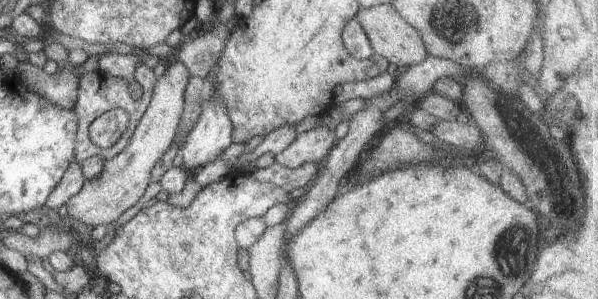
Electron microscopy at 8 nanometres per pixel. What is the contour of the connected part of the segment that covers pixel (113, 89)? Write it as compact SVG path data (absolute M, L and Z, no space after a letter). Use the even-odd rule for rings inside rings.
M140 63L134 72L135 82L139 83L141 89L143 89L143 95L141 95L140 99L133 99L131 97L131 91L129 91L129 83L126 79L120 77L111 77L104 73L96 73L90 75L84 75L79 77L79 87L77 87L77 102L75 103L75 107L73 107L73 111L75 111L75 115L77 115L77 133L75 133L75 160L79 163L85 161L92 156L101 157L104 161L107 159L111 159L111 157L115 157L117 153L121 153L123 149L129 143L129 139L131 135L133 135L133 131L135 127L139 124L141 117L145 114L145 111L148 109L148 106L151 103L151 99L153 96L153 87L157 82L157 77L155 77L155 73L153 73L153 69L151 67L147 67L147 65ZM121 108L129 115L129 125L127 125L127 130L123 135L121 135L120 140L117 143L113 143L111 147L101 148L97 147L93 141L90 139L89 135L89 125L100 117L103 113L107 111Z

